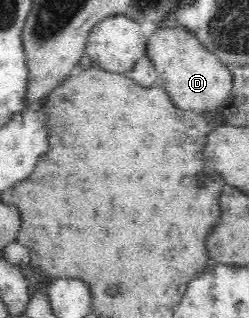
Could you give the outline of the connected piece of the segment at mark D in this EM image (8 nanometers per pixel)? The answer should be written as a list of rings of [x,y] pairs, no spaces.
[[[181,26],[172,29],[164,27],[147,35],[146,56],[156,68],[158,85],[168,93],[176,107],[203,113],[208,109],[218,109],[227,101],[233,89],[232,72],[194,34]]]

